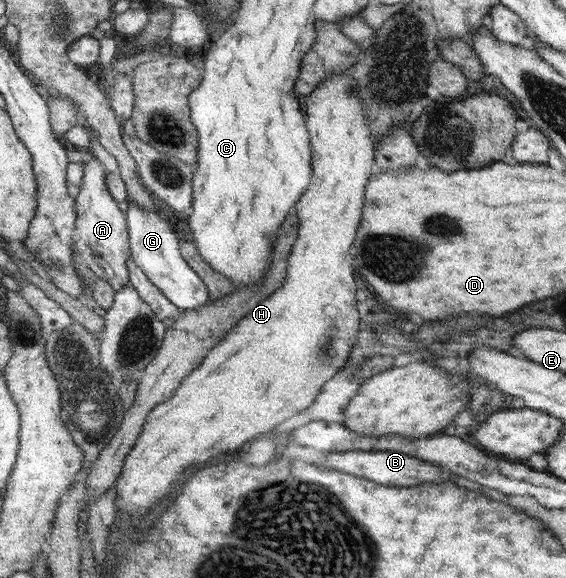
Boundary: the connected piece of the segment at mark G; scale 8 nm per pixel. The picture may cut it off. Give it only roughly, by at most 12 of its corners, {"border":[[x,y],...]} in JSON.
{"border":[[127,199],[134,262],[181,310],[210,302],[161,212]]}

